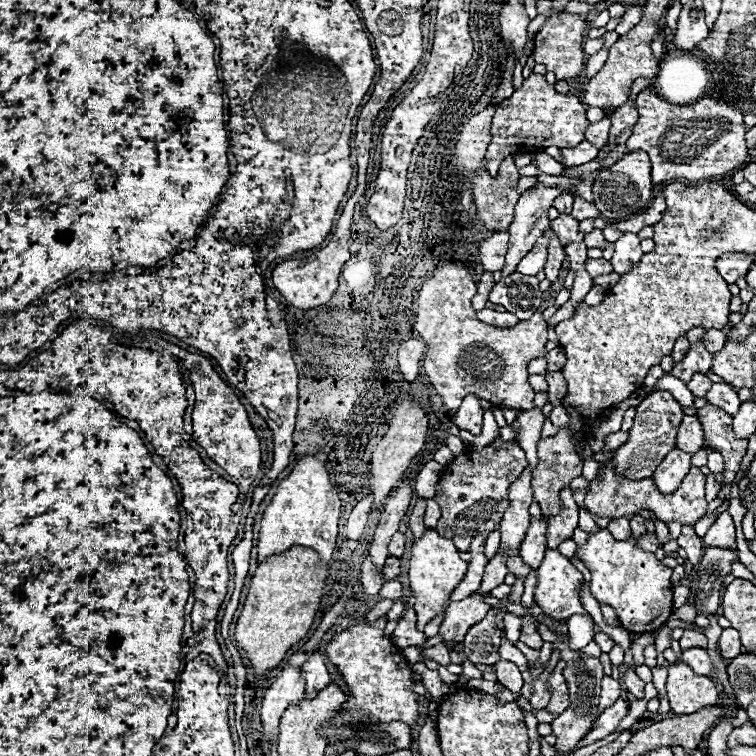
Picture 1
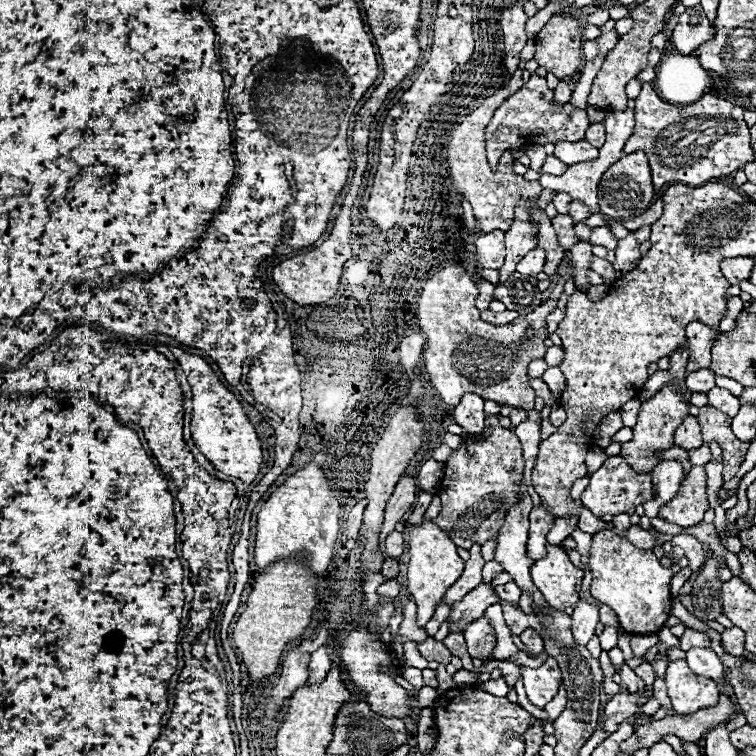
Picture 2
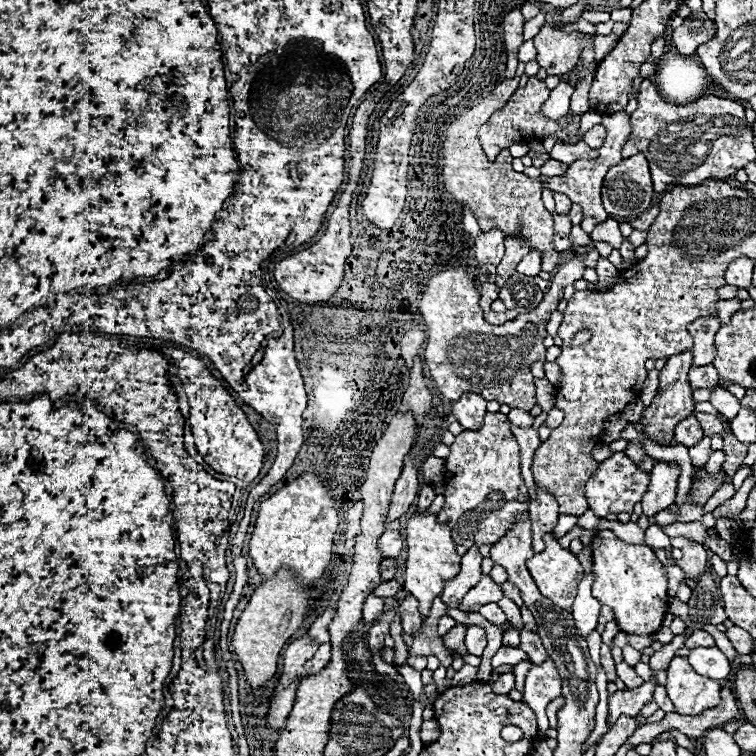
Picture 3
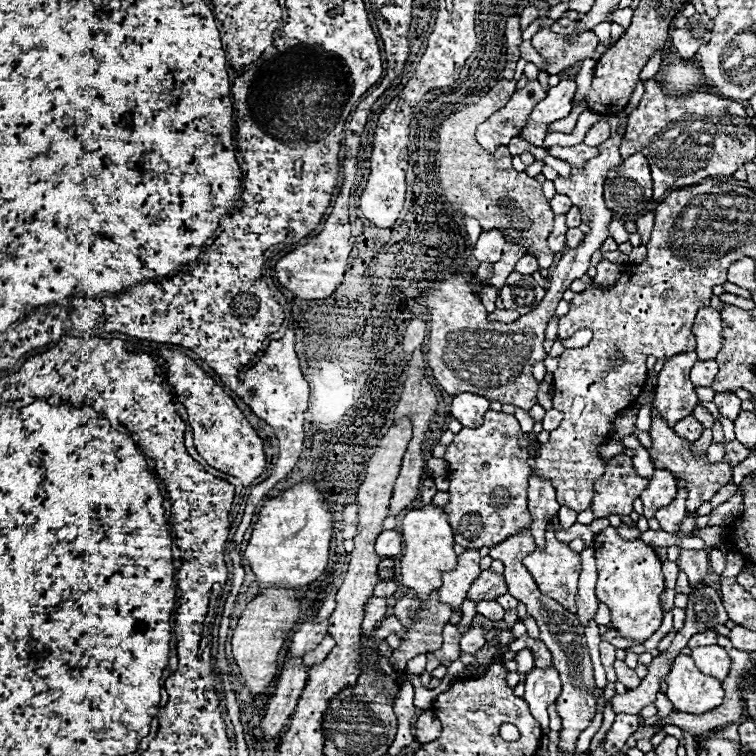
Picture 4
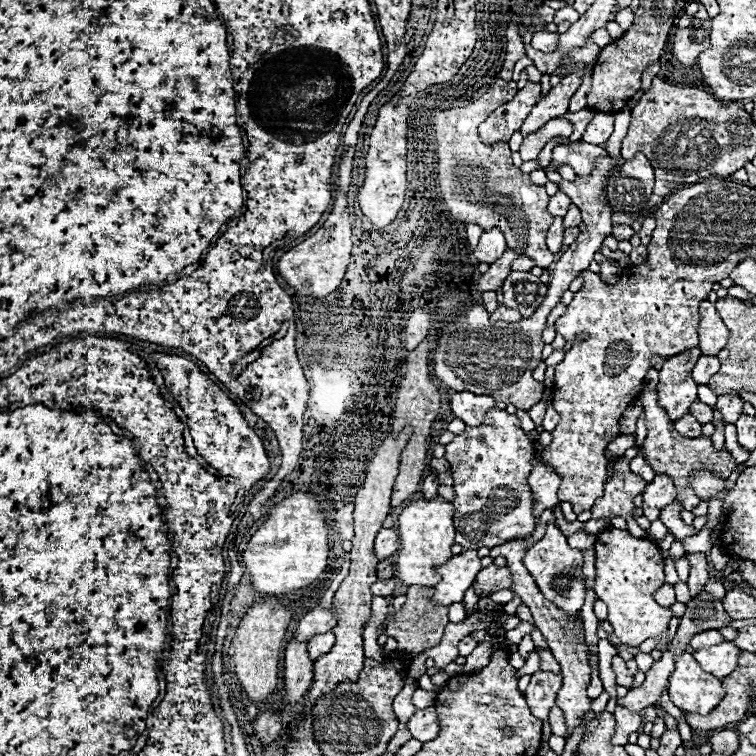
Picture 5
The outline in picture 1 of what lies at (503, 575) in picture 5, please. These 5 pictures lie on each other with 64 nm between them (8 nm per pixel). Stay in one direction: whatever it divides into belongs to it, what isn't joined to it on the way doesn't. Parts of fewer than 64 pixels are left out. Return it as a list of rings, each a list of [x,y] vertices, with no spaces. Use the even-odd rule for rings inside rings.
[[[472,594],[460,602],[450,602],[450,606],[446,608],[446,616],[442,620],[440,626],[440,636],[442,642],[452,650],[456,644],[462,642],[462,638],[466,636],[466,630],[470,630],[470,626],[478,624],[486,612],[490,610],[488,604],[484,604],[484,594]]]

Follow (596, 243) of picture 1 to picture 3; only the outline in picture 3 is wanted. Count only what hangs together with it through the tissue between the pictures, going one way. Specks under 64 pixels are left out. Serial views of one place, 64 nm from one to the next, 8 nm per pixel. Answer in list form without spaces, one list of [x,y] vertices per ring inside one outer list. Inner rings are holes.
[[[606,220],[602,224],[598,224],[594,230],[592,230],[592,242],[608,242],[612,248],[620,248],[622,244],[622,234],[618,230],[618,222],[616,220]]]

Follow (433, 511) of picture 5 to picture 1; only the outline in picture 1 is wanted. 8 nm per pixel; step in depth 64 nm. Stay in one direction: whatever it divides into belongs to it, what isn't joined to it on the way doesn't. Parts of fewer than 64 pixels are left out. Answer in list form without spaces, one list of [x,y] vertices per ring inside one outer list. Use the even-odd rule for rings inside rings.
[[[426,530],[426,534],[412,544],[412,558],[410,558],[410,588],[414,592],[414,610],[418,616],[418,630],[424,630],[436,616],[444,614],[450,602],[450,590],[462,582],[462,574],[466,574],[466,562],[458,556],[458,548],[448,538],[436,534],[436,530]]]

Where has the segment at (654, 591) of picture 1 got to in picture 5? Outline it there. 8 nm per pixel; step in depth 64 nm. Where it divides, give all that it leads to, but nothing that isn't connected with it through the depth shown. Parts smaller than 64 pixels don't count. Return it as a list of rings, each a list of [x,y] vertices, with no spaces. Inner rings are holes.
[[[606,528],[596,538],[596,598],[606,602],[614,634],[628,646],[640,646],[646,638],[658,638],[658,650],[666,650],[670,610],[656,604],[654,592],[664,584],[664,560],[654,542],[634,538],[626,530]]]

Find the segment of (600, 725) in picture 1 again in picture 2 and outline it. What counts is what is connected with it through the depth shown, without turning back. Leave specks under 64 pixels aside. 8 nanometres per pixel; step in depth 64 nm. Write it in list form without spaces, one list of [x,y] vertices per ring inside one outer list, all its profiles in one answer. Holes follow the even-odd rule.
[[[644,690],[638,694],[616,694],[604,708],[602,714],[602,722],[604,722],[604,730],[616,730],[618,722],[626,720],[628,716],[632,716],[636,712],[636,700],[644,696]]]

